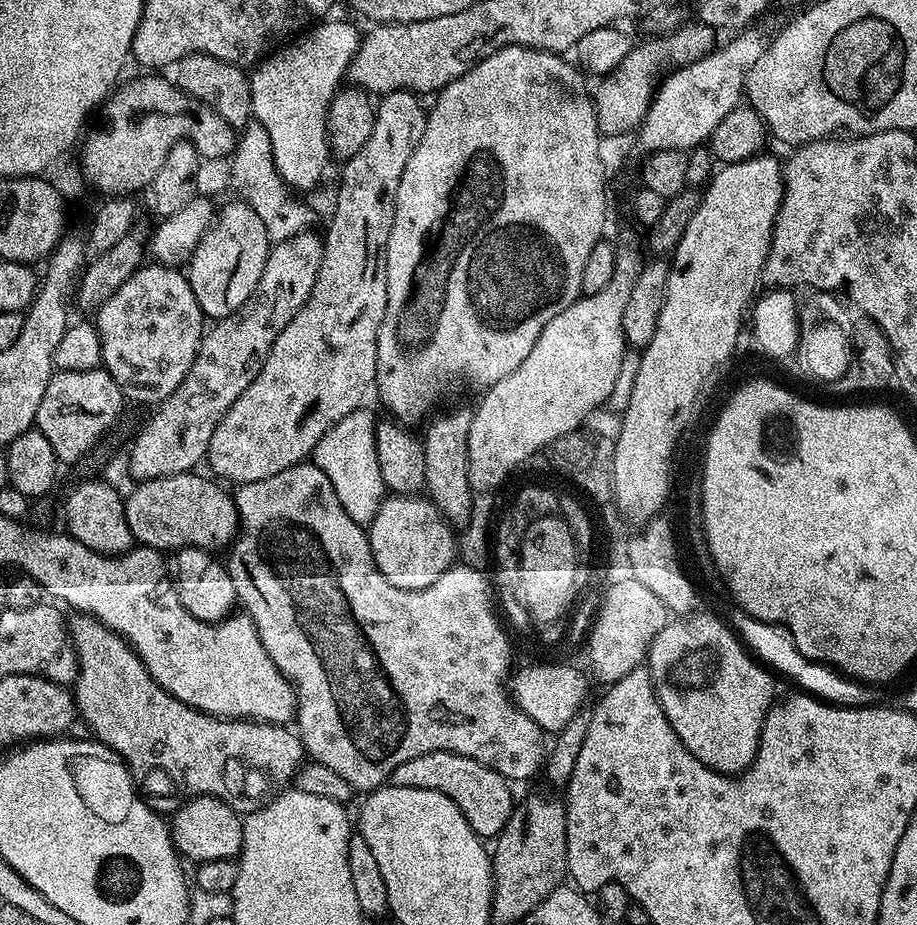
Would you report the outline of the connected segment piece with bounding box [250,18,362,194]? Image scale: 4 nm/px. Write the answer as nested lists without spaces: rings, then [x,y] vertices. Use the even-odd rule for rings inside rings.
[[[332,19],[313,23],[307,30],[301,31],[295,38],[289,39],[283,46],[263,57],[250,72],[253,117],[266,128],[277,172],[287,187],[296,194],[318,187],[324,171],[328,168],[328,107],[340,91],[342,81],[348,73],[348,66],[362,39],[362,32],[354,25],[347,24],[344,20]]]

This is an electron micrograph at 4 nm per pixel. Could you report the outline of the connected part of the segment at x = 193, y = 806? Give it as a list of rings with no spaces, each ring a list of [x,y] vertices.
[[[194,796],[177,807],[170,820],[172,844],[185,861],[230,860],[240,855],[244,846],[244,822],[226,802],[213,796]]]

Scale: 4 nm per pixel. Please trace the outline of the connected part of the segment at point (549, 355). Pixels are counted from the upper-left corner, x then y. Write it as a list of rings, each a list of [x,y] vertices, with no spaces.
[[[617,247],[614,278],[610,286],[598,290],[598,294],[581,295],[580,299],[566,306],[562,314],[554,314],[554,318],[546,322],[542,334],[538,334],[538,342],[534,342],[534,350],[526,354],[522,366],[506,374],[506,378],[493,384],[481,395],[484,397],[480,405],[475,405],[468,439],[468,477],[477,493],[484,494],[490,487],[498,487],[506,480],[509,469],[531,461],[531,456],[539,448],[547,449],[567,432],[577,431],[583,425],[580,424],[583,420],[585,423],[597,409],[607,405],[608,395],[614,390],[626,353],[622,310],[644,266],[645,261],[640,260],[638,249]]]

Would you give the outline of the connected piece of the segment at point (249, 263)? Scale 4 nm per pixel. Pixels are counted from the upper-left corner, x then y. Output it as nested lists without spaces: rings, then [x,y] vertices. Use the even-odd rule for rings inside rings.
[[[233,198],[224,209],[215,213],[212,225],[198,242],[191,260],[186,265],[186,275],[198,306],[209,321],[215,322],[237,312],[262,278],[270,239],[258,214],[241,198]]]

